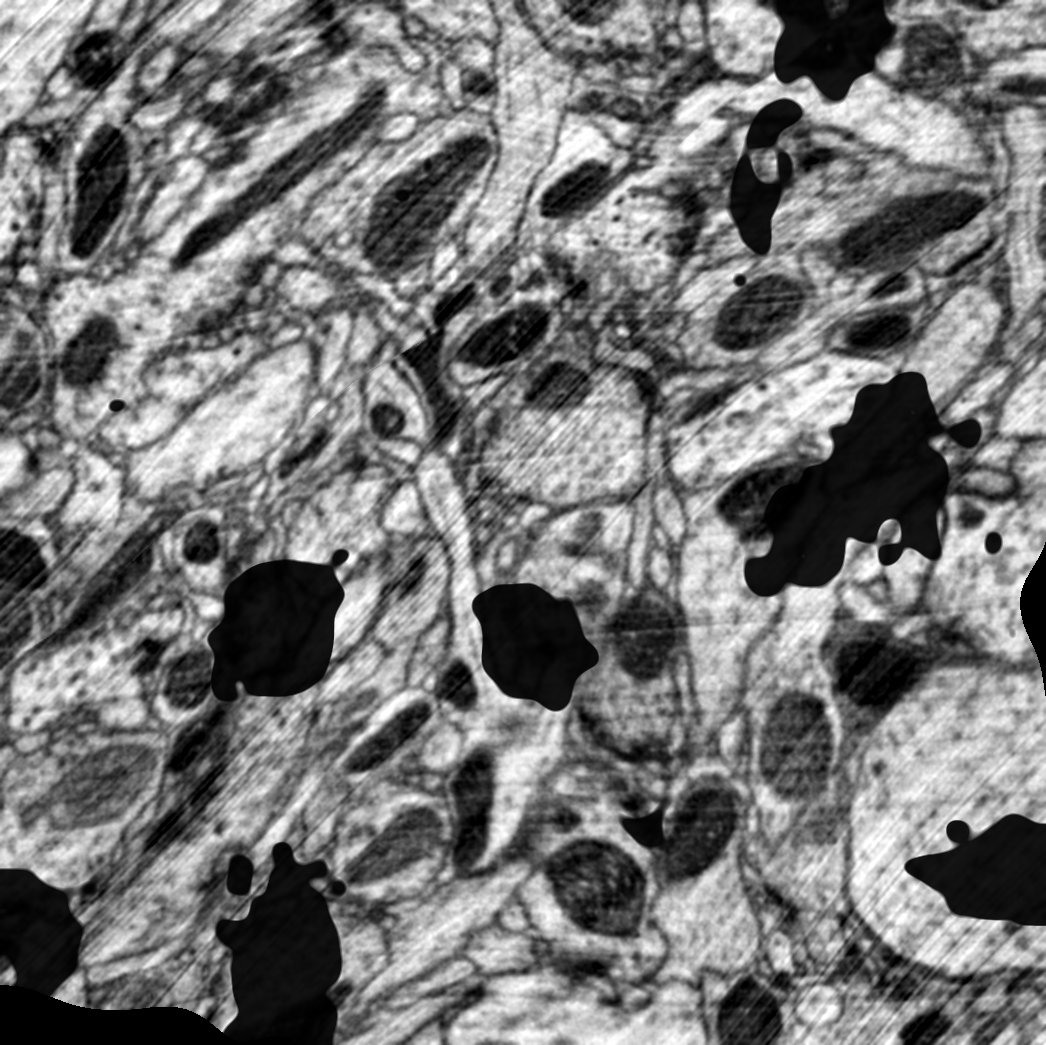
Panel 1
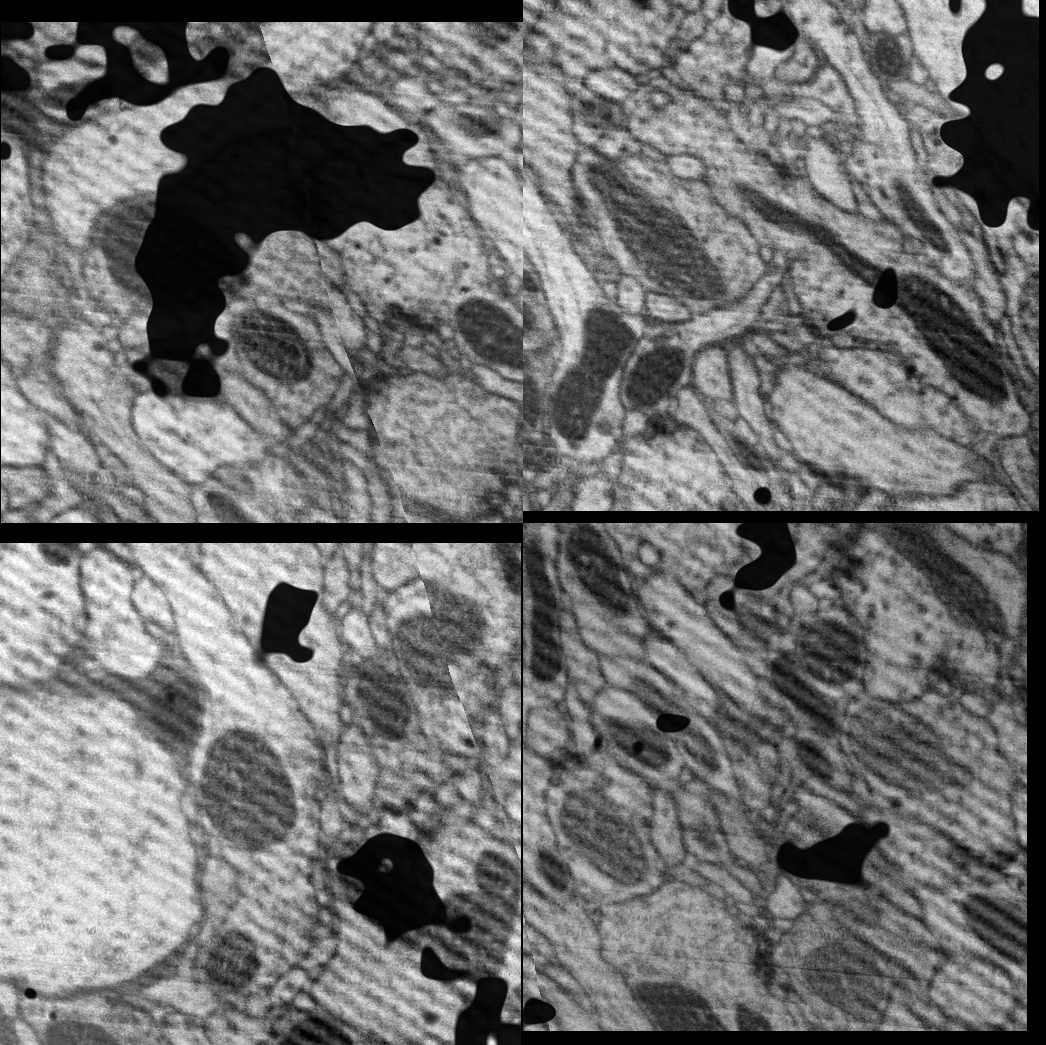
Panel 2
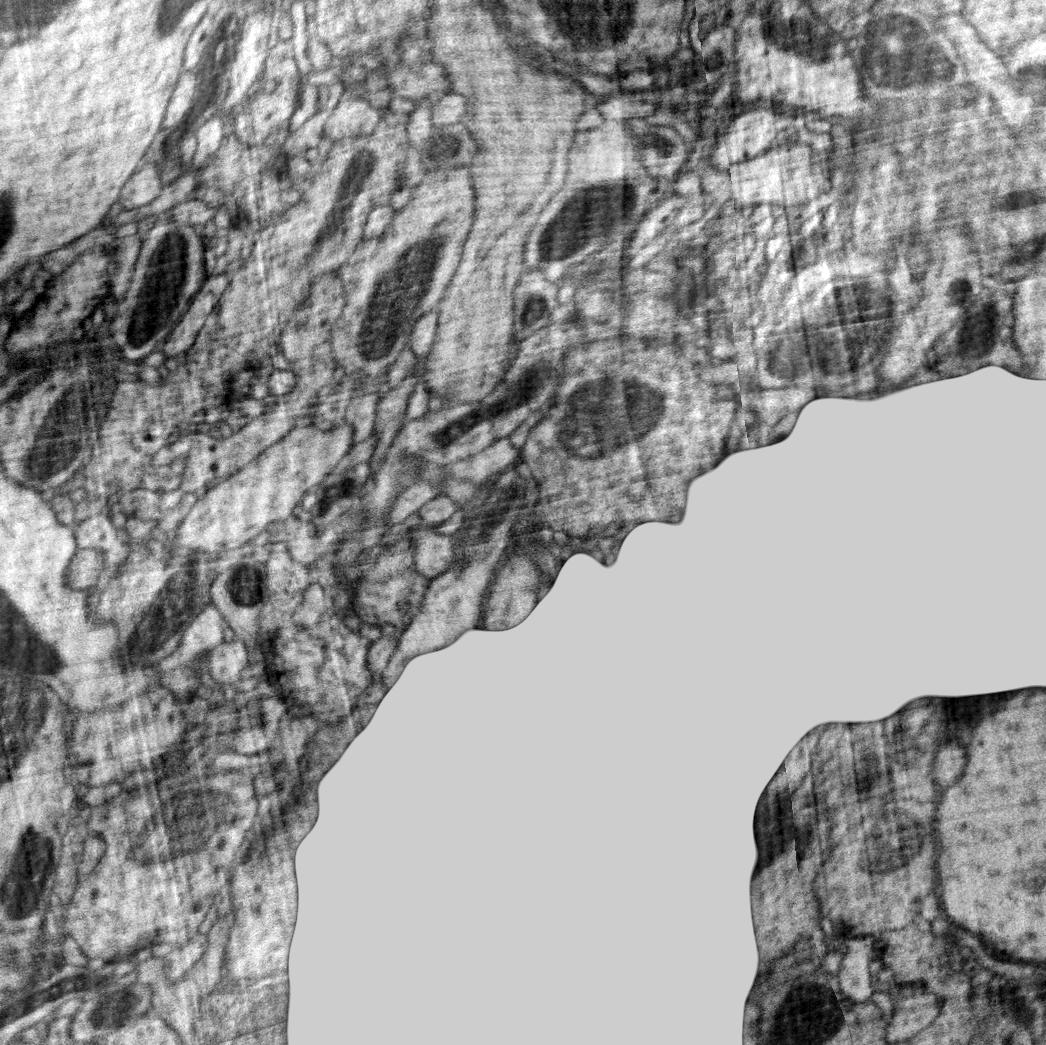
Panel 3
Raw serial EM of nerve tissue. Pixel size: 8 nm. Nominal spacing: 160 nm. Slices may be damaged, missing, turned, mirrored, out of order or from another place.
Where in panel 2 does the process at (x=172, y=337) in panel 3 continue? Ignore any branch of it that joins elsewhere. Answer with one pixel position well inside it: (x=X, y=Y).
(x=825, y=170)

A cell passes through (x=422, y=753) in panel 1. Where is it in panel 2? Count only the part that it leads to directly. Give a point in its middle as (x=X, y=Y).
(x=547, y=731)

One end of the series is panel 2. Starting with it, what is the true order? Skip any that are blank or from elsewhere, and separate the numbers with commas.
2, 1, 3

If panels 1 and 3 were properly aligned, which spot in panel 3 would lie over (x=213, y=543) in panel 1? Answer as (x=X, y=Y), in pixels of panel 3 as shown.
(x=256, y=591)

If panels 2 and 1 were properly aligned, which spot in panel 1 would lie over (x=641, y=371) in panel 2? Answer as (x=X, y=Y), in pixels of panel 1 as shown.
(x=389, y=387)

